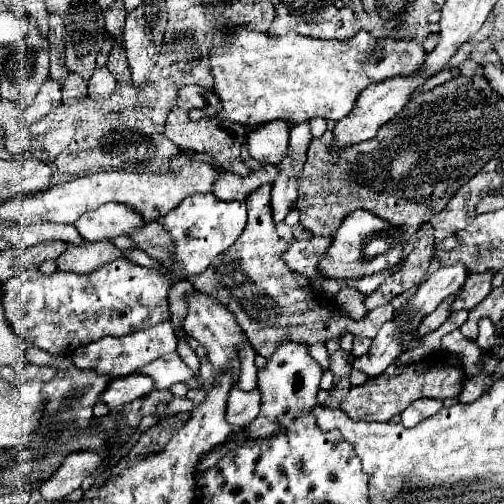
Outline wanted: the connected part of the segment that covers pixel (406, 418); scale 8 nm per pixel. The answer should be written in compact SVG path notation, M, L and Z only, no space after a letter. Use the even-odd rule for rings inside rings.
M418 399L418 401L414 401L410 407L406 407L402 411L402 425L404 427L414 427L420 421L432 417L440 409L442 409L440 399Z

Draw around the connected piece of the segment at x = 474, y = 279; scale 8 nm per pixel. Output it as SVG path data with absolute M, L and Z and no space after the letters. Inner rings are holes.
M494 271L470 275L466 279L466 283L464 283L462 293L454 299L452 311L460 311L460 309L468 309L470 311L470 309L474 309L492 291L492 279L494 279Z

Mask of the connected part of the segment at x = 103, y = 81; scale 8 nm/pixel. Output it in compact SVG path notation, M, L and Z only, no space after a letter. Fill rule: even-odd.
M96 67L90 81L88 81L88 93L106 97L106 95L110 95L114 91L114 87L116 87L116 79L108 71L108 67Z

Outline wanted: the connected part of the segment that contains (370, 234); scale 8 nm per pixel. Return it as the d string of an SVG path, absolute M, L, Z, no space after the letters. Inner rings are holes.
M358 209L358 211L354 211L354 213L350 213L348 217L344 217L344 221L342 221L342 225L338 227L338 231L336 231L336 235L332 237L332 243L330 243L330 247L328 247L328 251L326 251L326 255L320 259L320 263L318 263L318 273L324 277L324 279L340 279L340 281L350 281L350 279L360 279L360 277L366 277L366 275L372 275L372 273L378 273L378 271L384 271L384 269L388 269L388 267L392 267L392 265L396 265L398 261L402 261L402 243L398 241L398 237L396 237L396 241L394 241L394 227L390 225L390 223L386 223L386 221L382 221L380 217L376 217L376 215L372 215L372 213L368 213L368 211L364 211L364 209Z

